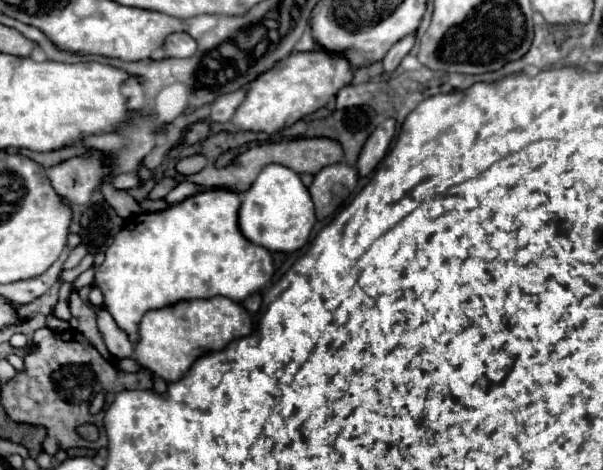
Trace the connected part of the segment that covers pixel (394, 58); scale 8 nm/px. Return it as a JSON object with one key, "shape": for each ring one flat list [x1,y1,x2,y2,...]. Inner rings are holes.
{"shape":[[408,34,406,38,398,40,398,42,388,50,388,54,386,54,386,56,384,56,384,60,382,60,382,64,384,64,384,70,386,70,386,72,394,72,394,70,400,66,402,58,412,50,414,40,416,40,416,36,414,36,414,34]]}

